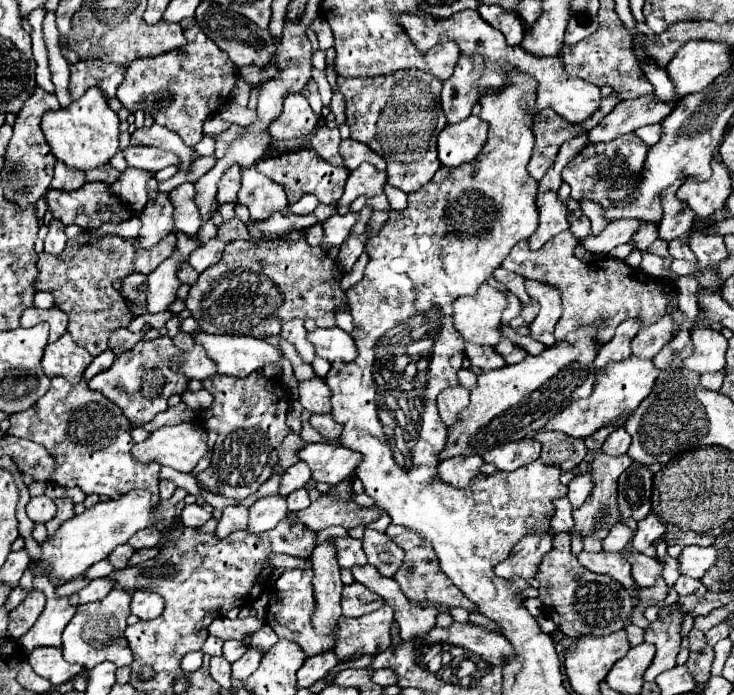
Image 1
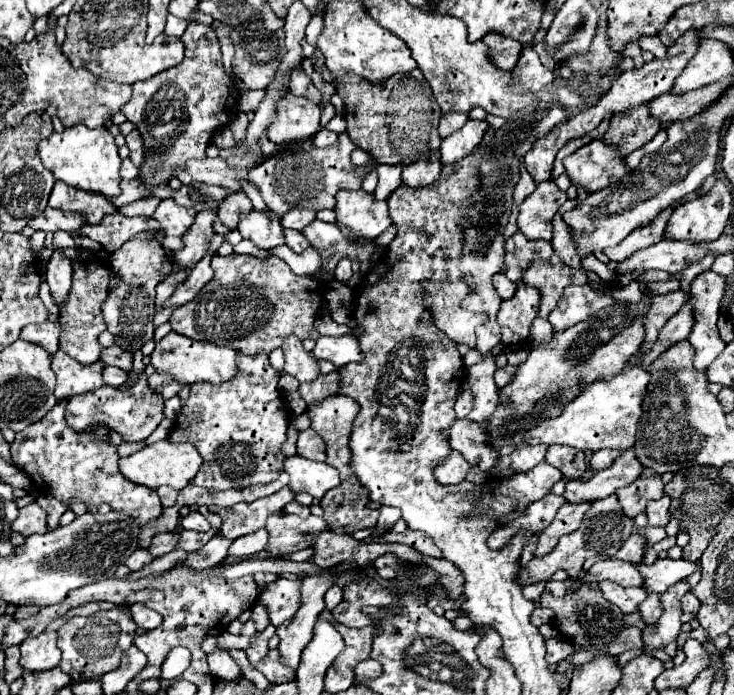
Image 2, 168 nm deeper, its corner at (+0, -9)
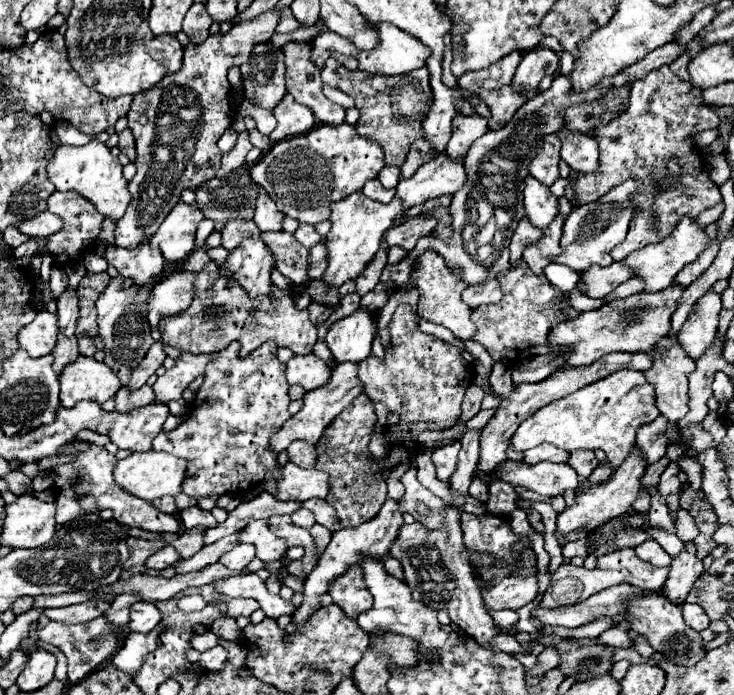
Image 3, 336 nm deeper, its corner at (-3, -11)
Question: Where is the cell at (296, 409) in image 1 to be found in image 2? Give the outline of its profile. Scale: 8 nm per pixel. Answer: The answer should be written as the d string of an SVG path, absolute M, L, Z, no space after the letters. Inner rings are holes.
M291 455L285 459L285 471L289 473L291 481L289 487L295 493L309 493L315 499L321 499L329 489L337 487L339 481L339 471L331 467L329 463L319 463L319 461L309 461L301 455Z

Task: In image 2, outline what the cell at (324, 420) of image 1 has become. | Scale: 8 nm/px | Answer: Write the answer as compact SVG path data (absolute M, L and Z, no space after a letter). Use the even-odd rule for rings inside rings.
M307 429L307 431L299 433L297 455L305 457L305 459L313 459L313 461L325 461L327 459L325 441L317 435L315 429Z

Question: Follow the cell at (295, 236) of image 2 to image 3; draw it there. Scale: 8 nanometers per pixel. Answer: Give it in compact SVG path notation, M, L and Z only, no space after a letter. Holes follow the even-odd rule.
M286 231L278 233L262 233L260 235L266 243L266 247L274 253L274 267L292 279L296 285L306 287L310 277L308 277L308 249L304 249L300 243L296 243L294 235Z

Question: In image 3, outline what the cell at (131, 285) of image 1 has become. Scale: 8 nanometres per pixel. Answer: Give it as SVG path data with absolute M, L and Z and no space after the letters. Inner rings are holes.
M124 277L110 281L108 289L96 301L96 309L98 309L98 337L104 341L104 353L106 353L104 363L120 377L122 385L128 385L132 369L140 365L154 339L150 335L150 327L146 319L146 307L148 307L146 301L150 289L138 285L132 285L130 289L122 289L122 281Z

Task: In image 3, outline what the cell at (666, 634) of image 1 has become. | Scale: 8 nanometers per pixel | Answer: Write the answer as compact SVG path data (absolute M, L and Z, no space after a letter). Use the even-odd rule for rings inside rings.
M688 541L684 543L684 549L670 563L668 581L664 585L666 587L664 597L668 597L668 601L672 603L684 601L700 575L702 575L702 561L696 557L694 541Z

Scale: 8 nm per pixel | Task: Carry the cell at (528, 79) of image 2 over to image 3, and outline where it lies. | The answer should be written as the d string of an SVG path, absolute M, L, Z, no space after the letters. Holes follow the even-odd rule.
M512 85L496 89L496 91L480 91L478 93L480 99L488 105L492 117L488 119L488 129L496 131L500 127L504 127L504 123L508 123L512 119L512 115L516 113L516 109L524 103L524 97L518 95L516 91L512 91Z

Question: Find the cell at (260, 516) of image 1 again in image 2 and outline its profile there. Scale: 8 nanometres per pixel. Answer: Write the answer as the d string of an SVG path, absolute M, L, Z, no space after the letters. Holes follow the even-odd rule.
M261 527L249 535L243 535L239 539L233 541L233 545L229 547L229 555L235 555L235 557L243 557L243 555L251 555L251 553L257 553L257 551L263 551L265 545L269 541L269 533Z

